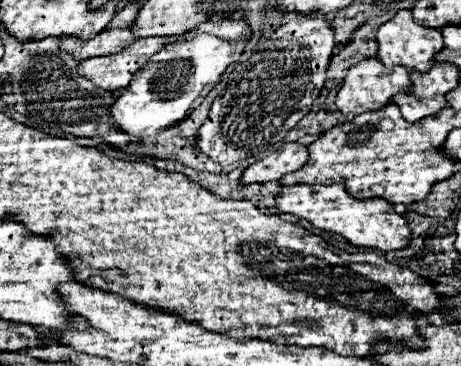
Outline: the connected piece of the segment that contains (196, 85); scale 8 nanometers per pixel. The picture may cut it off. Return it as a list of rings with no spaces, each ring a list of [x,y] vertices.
[[[223,18],[219,22],[205,20],[195,30],[181,34],[161,52],[163,60],[157,60],[157,56],[151,58],[145,68],[133,76],[129,88],[117,96],[111,108],[113,126],[137,138],[145,138],[177,124],[187,112],[203,102],[209,90],[221,80],[227,66],[241,58],[249,38],[251,28],[245,18]]]

